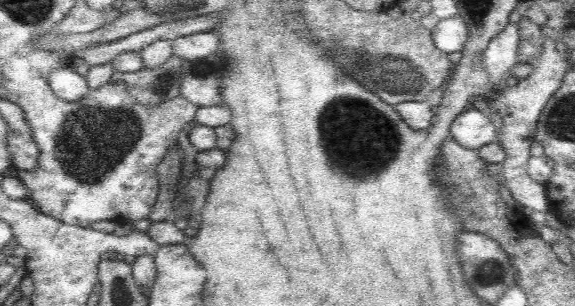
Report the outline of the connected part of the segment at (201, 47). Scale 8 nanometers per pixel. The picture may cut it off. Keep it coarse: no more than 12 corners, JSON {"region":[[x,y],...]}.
{"region":[[212,32],[172,41],[173,55],[201,60],[219,50]]}

